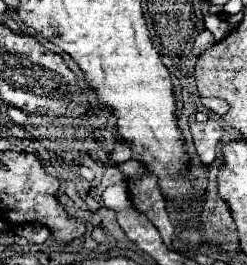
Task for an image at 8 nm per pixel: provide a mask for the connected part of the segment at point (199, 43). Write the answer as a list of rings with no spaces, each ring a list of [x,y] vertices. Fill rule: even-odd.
[[[208,30],[200,32],[200,34],[196,36],[196,40],[194,40],[193,55],[198,58],[202,55],[202,52],[206,52],[206,48],[210,48],[214,42],[216,42],[216,40],[214,40],[214,36],[212,36]]]

